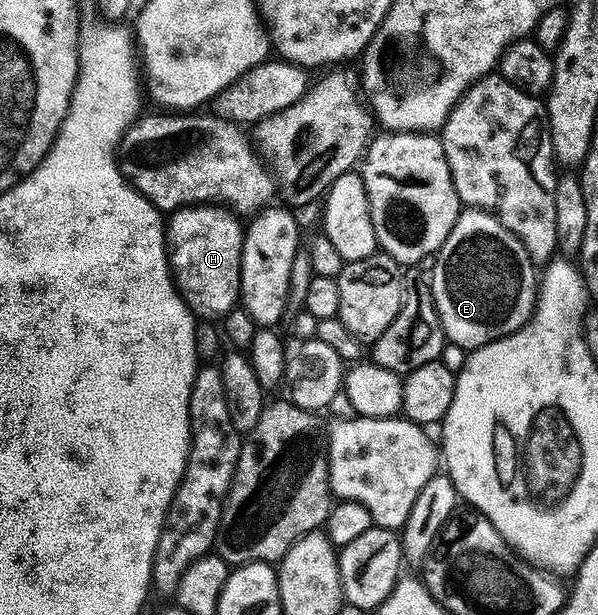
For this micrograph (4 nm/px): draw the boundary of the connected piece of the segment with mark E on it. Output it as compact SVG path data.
M462 209L447 244L432 263L433 295L445 337L467 352L519 332L537 309L538 267L522 242L514 241L512 250L501 239L509 237L509 229L493 214Z

